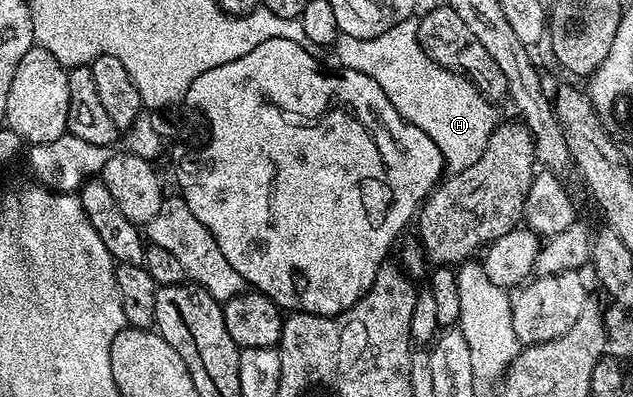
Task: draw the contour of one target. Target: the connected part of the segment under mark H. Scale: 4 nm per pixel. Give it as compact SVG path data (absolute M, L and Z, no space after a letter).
M411 17L400 21L400 25L392 25L388 33L380 33L380 37L348 37L339 34L332 48L333 54L338 54L339 64L352 69L356 73L364 73L364 77L372 77L380 89L384 89L388 101L416 129L424 129L432 141L436 141L436 149L440 149L442 162L447 172L453 173L468 169L476 161L480 161L480 153L488 145L488 137L494 132L500 116L494 112L495 104L474 88L469 79L447 69L432 65L426 55L426 50L418 45L418 19Z

